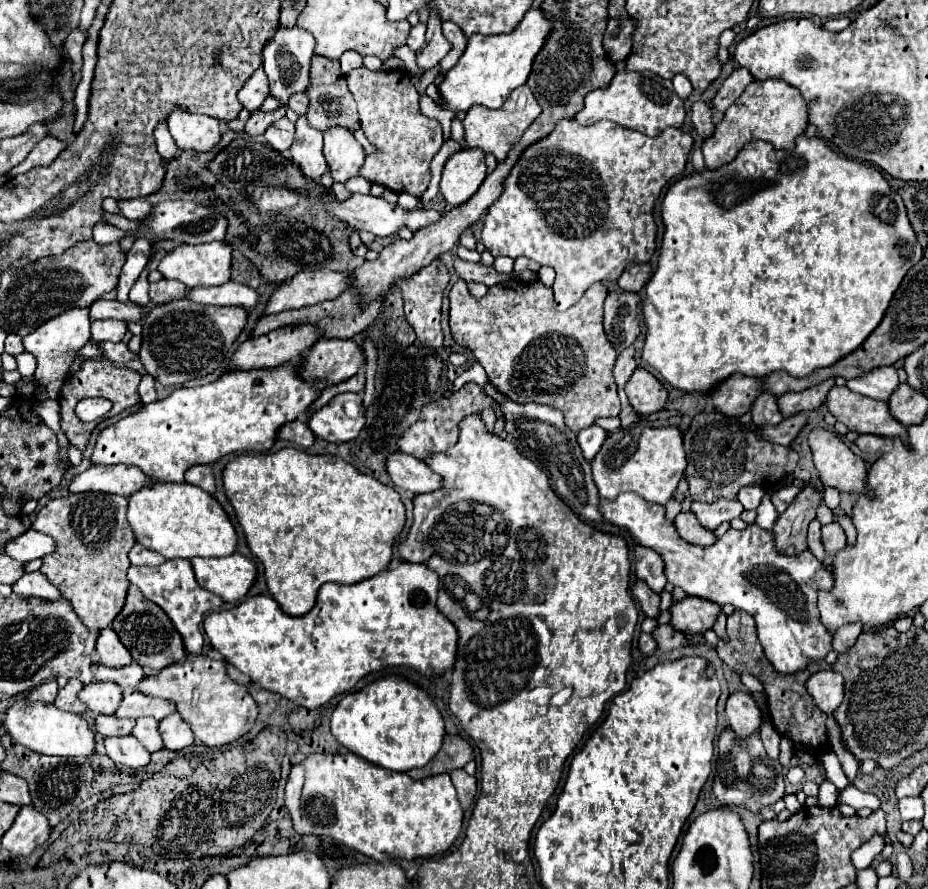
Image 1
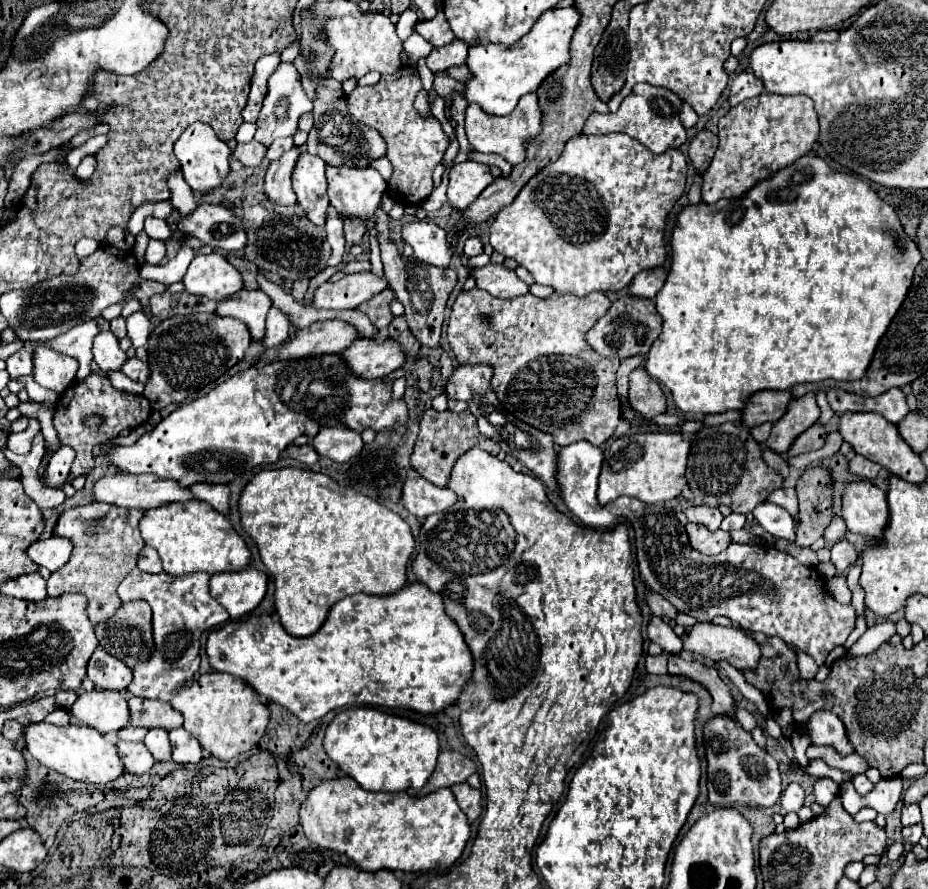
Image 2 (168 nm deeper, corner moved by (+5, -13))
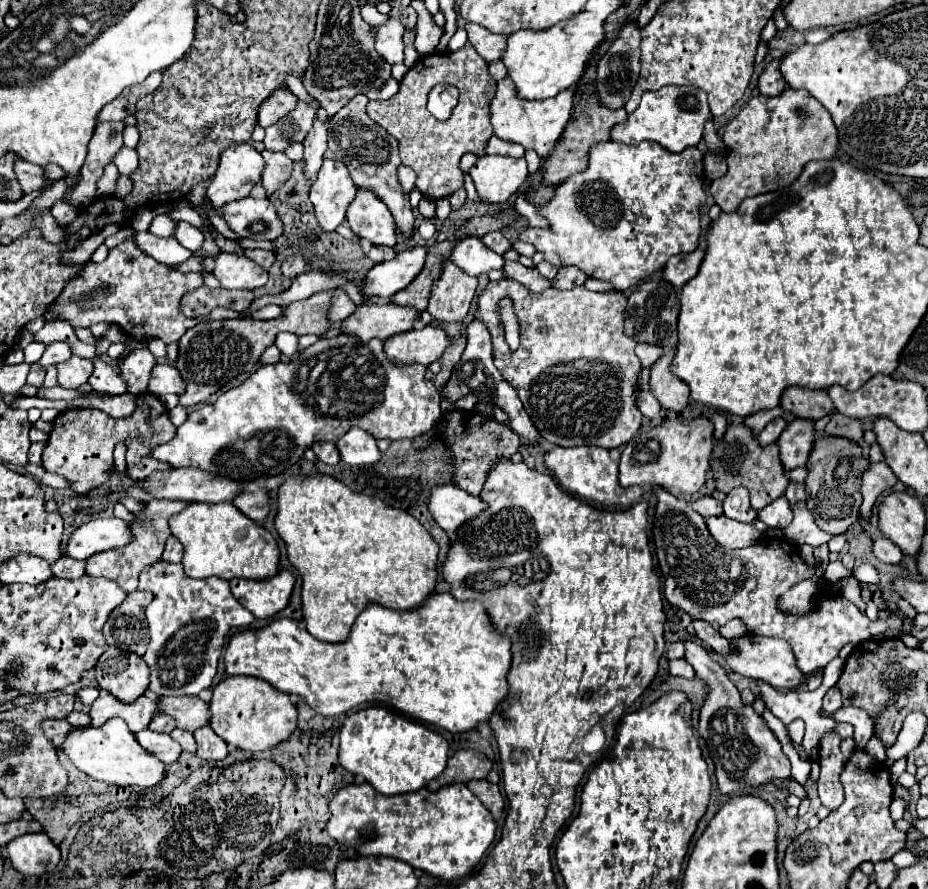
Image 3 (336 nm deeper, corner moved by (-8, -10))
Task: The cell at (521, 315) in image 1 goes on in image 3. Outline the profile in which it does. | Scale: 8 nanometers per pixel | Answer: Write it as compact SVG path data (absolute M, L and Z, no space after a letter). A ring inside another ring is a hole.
M501 280L501 282L489 282L487 288L479 294L479 308L477 308L477 314L475 318L477 320L483 320L483 324L489 328L489 334L491 334L491 342L493 342L493 362L497 366L497 370L501 372L501 376L517 390L519 398L523 400L523 406L529 414L529 418L533 420L537 432L541 434L541 438L545 438L549 444L555 444L555 446L601 446L601 448L619 448L623 444L627 444L633 434L641 428L641 420L643 420L643 414L639 412L637 408L637 378L639 378L639 372L641 372L641 362L639 358L635 356L635 340L631 336L625 334L623 330L623 320L625 320L625 306L627 306L627 298L621 294L621 292L591 292L587 290L585 286L577 286L577 288L571 288L571 290L557 290L557 288L549 288L545 292L531 292L527 290L523 284L515 282L515 280ZM503 298L509 298L513 302L513 310L515 310L515 316L519 320L519 338L521 338L521 346L517 352L511 352L505 338L503 338L503 326L501 326L501 320L499 320L499 302Z

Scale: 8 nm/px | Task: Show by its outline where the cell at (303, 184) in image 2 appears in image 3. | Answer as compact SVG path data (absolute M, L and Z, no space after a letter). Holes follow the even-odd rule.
M325 160L309 192L315 218L325 232L333 232L345 220L347 206L353 202L355 192L357 188L345 170L345 164Z

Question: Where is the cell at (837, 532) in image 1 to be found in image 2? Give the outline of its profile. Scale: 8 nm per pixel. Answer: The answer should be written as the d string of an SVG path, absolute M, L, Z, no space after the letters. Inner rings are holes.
M840 539L838 543L834 543L830 547L830 553L832 553L830 561L834 563L834 567L838 571L844 571L846 567L850 567L850 563L854 563L856 557L858 557L858 551L846 539Z

